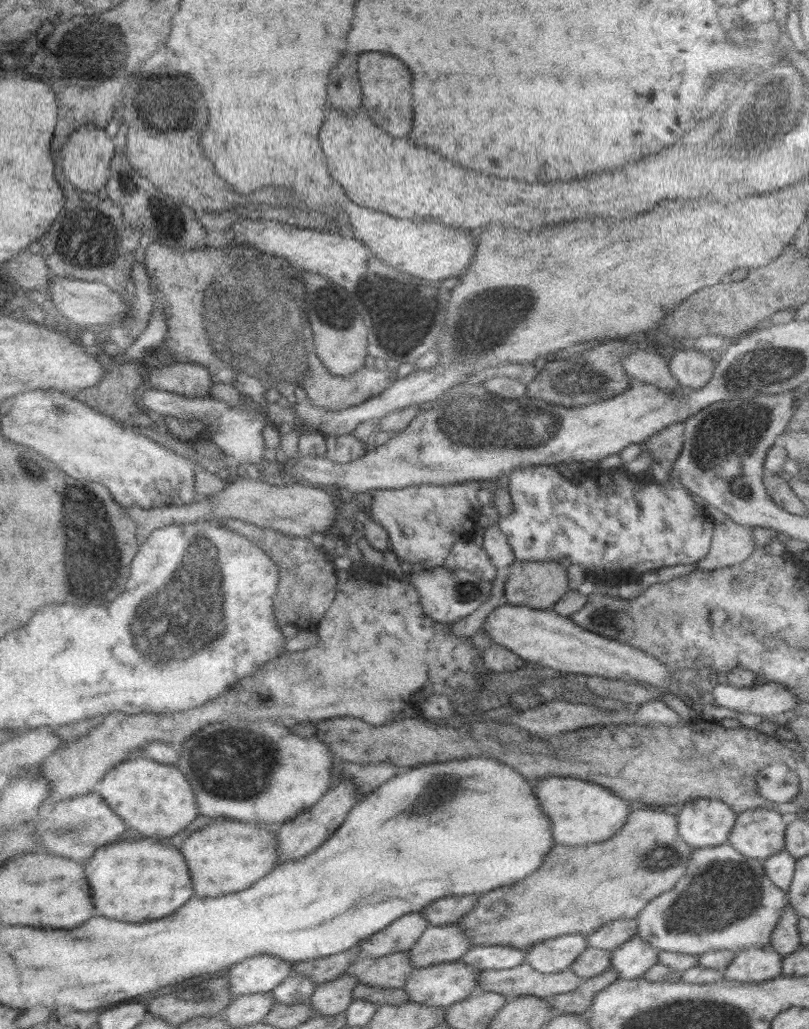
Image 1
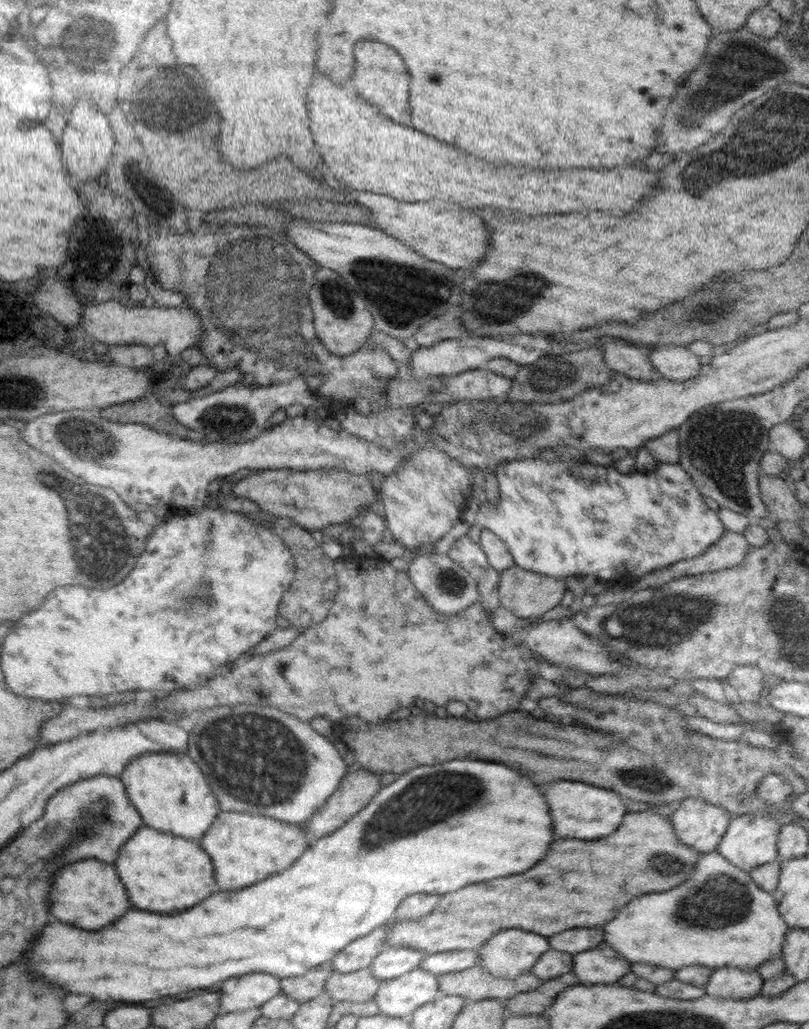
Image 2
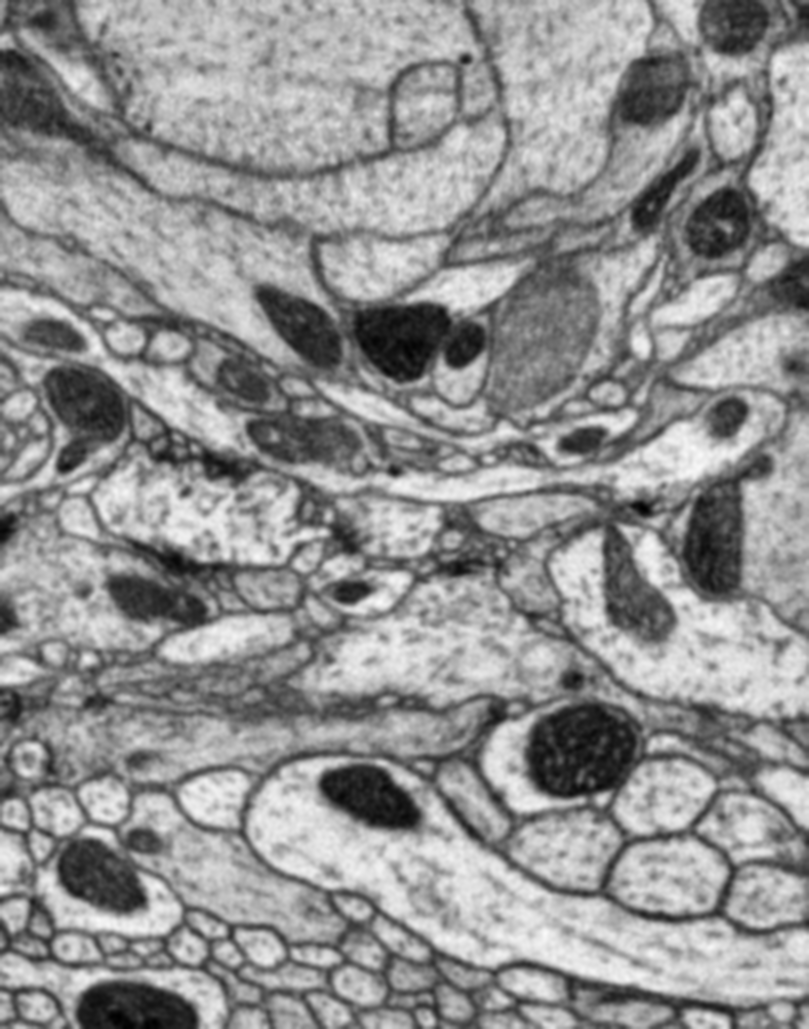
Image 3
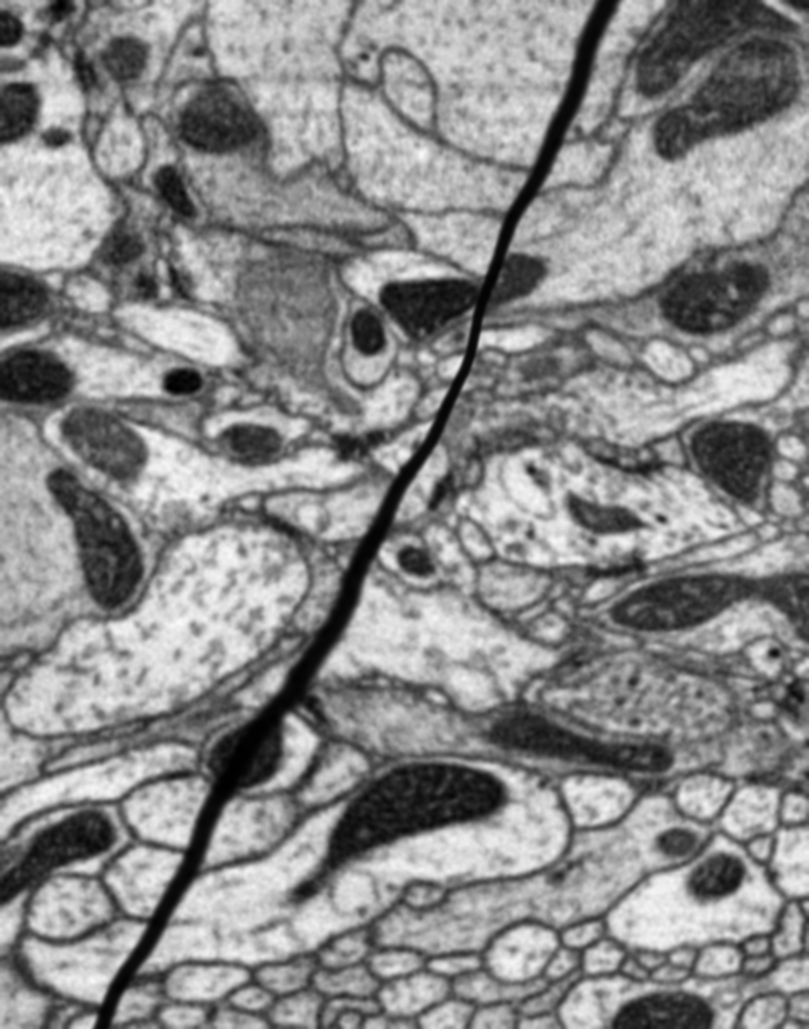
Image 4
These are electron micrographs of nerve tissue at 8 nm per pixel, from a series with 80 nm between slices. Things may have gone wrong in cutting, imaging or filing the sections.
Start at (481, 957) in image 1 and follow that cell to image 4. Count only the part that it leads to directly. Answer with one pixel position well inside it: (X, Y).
(452, 965)

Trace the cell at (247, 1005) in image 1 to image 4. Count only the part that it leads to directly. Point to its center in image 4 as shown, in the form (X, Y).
(178, 1018)

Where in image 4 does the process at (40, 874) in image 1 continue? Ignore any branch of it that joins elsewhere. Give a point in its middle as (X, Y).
(65, 907)

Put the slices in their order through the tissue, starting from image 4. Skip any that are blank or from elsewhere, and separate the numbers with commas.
4, 2, 3, 1

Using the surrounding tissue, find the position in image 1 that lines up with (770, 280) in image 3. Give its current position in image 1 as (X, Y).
(31, 291)

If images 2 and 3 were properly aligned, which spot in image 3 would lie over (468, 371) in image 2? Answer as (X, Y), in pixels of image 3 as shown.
(330, 403)

